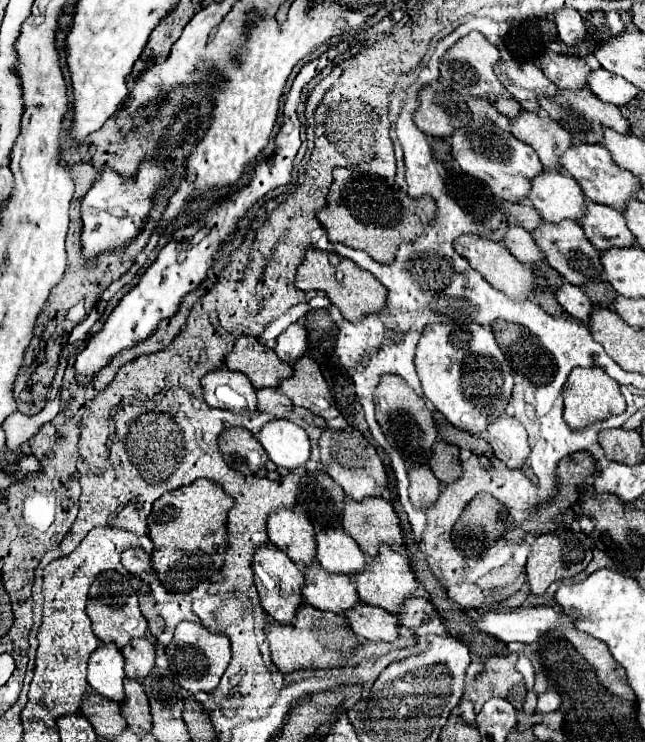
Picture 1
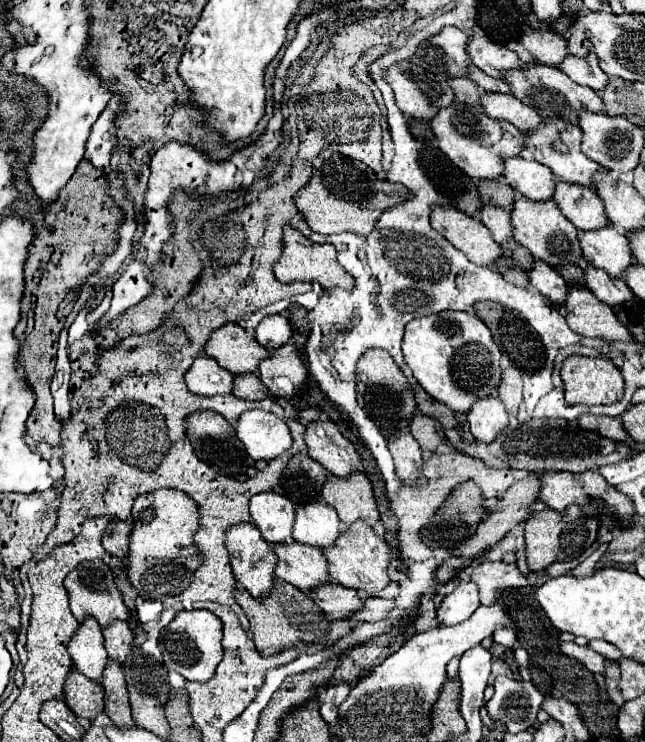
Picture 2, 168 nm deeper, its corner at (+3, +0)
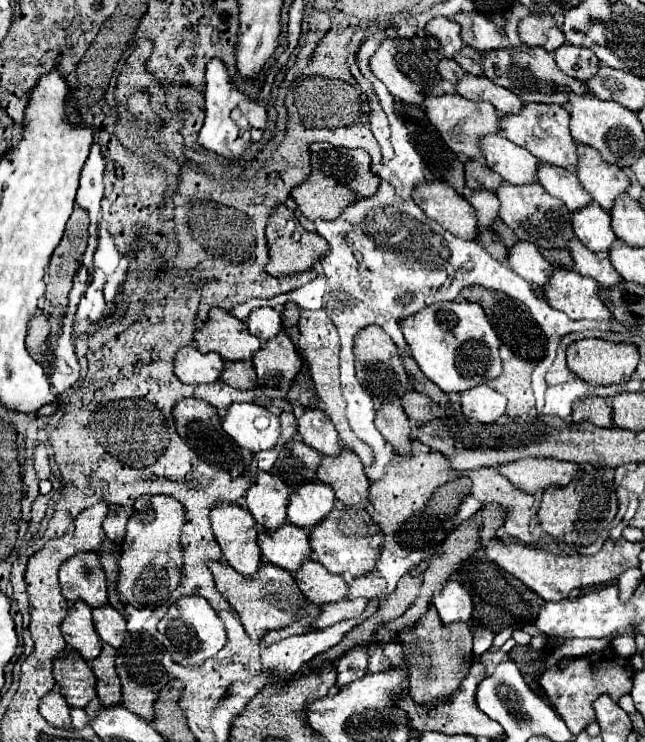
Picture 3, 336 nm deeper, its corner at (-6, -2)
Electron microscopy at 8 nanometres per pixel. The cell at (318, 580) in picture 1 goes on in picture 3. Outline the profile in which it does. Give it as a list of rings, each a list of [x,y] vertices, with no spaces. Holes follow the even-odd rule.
[[[289,522],[273,532],[261,532],[259,546],[267,562],[289,570],[291,574],[301,570],[301,564],[313,558],[309,534]]]

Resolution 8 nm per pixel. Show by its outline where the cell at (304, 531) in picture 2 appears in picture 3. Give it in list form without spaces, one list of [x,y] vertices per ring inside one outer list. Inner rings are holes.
[[[303,484],[291,494],[287,520],[299,528],[313,530],[335,508],[335,494],[325,484]]]

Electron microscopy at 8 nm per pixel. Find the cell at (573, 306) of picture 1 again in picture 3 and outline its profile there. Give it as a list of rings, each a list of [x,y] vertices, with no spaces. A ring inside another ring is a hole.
[[[519,240],[513,248],[509,248],[509,262],[515,274],[525,278],[527,282],[533,282],[537,286],[545,286],[547,278],[553,274],[553,266],[541,256],[539,248],[531,242]]]

